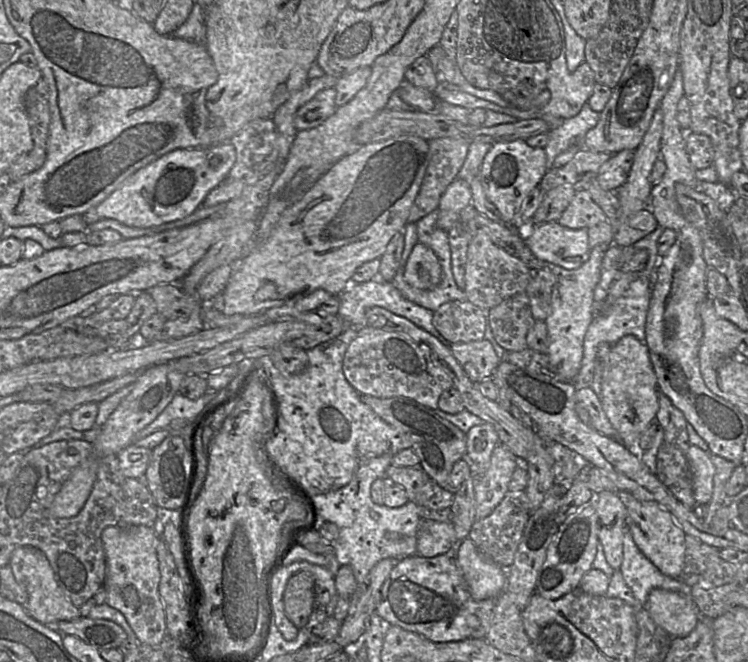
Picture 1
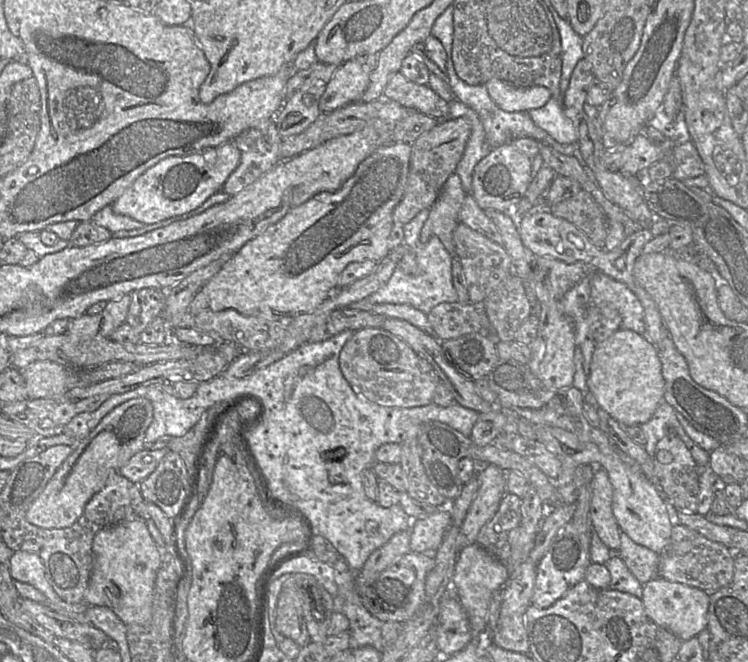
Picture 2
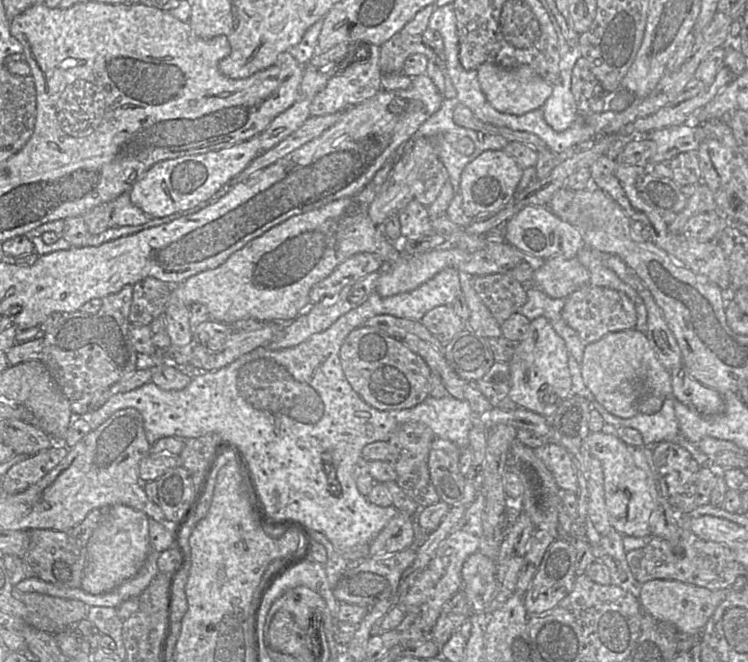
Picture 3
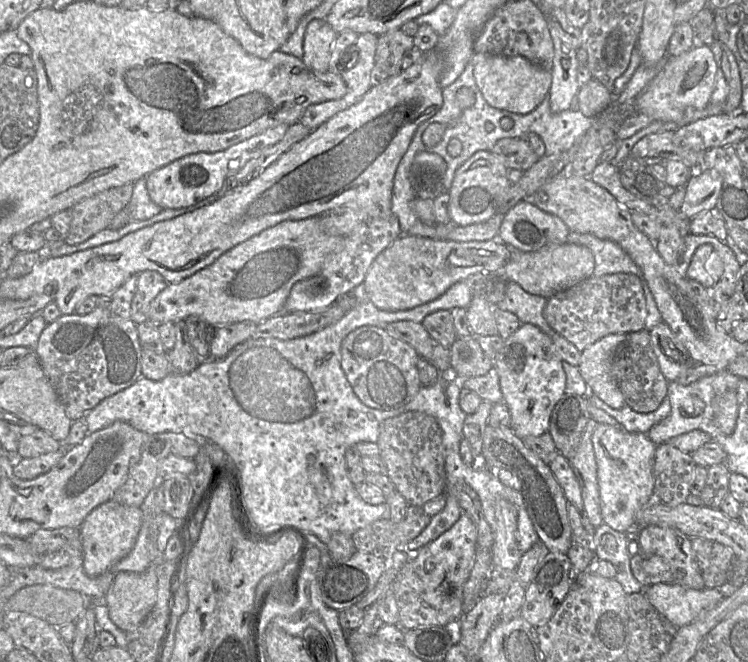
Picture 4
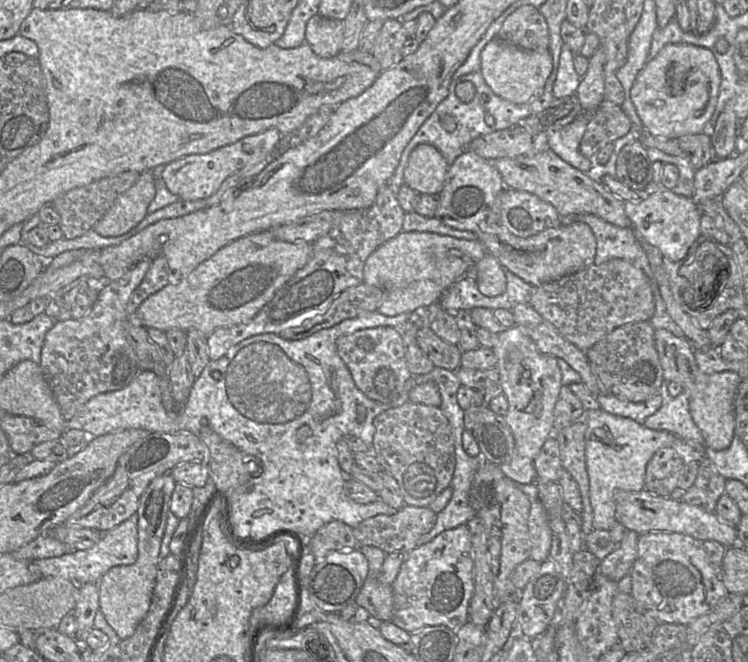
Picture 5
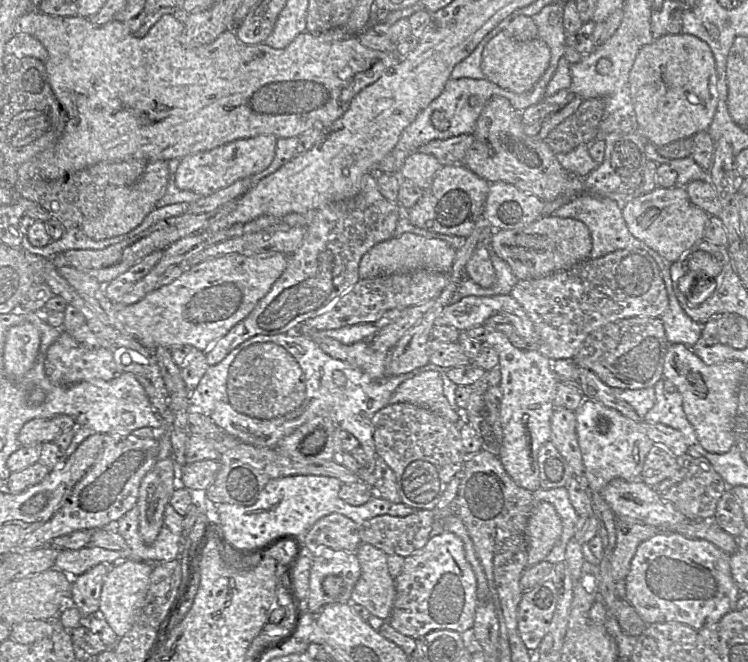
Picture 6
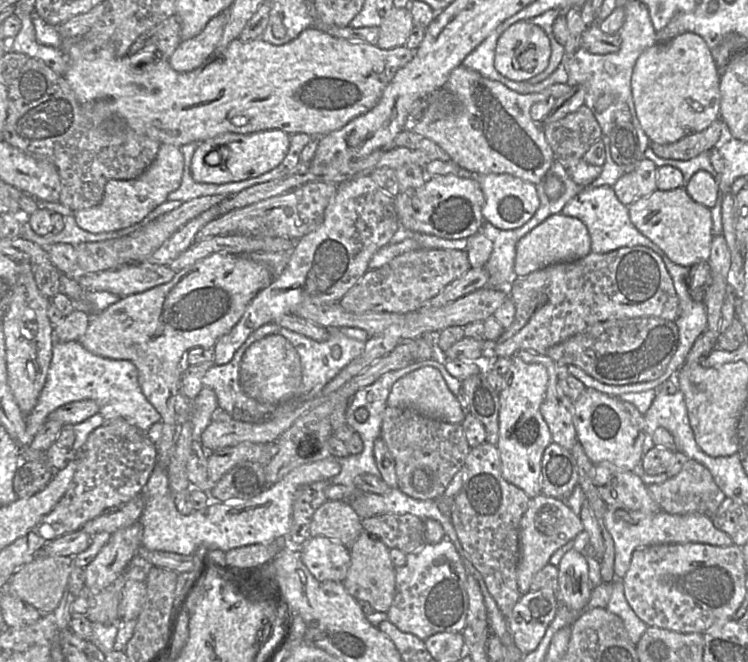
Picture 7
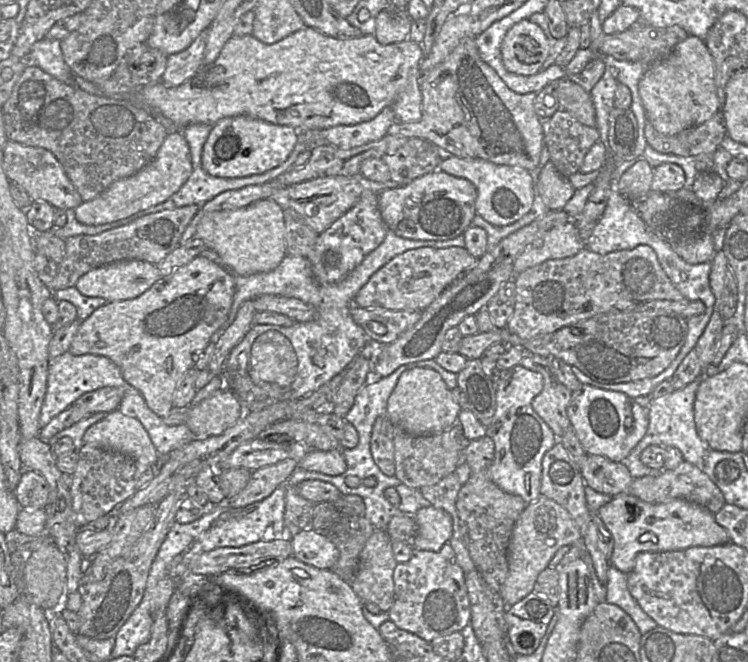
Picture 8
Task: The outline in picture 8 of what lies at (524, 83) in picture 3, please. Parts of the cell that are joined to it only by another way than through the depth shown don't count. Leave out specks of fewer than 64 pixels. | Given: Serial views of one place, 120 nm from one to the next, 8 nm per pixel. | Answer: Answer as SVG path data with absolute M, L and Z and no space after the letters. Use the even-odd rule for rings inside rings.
M529 19L514 24L501 44L505 69L519 75L534 75L539 72L549 50L549 41L544 31Z

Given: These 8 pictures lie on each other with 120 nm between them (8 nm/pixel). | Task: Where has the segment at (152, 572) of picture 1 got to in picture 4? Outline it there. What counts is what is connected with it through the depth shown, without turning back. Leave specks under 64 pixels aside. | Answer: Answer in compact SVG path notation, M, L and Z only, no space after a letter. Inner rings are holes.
M111 499L92 510L79 528L85 573L90 577L99 576L123 559L134 547L142 524L141 507L126 506Z

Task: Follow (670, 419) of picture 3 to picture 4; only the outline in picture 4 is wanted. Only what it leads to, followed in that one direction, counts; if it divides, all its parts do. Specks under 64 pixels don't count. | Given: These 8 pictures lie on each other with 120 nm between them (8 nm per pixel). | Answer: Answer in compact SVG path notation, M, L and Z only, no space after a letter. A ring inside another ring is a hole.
M594 394L588 398L588 401L613 417L626 431L635 433L647 434L652 426L667 418L671 412L671 404L667 396L661 405L650 413L635 412L628 405L623 406L621 409L614 409Z

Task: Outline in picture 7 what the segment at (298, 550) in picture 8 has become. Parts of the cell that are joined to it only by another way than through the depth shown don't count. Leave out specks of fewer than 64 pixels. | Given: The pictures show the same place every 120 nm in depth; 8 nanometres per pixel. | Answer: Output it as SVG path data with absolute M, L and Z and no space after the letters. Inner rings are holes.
M325 536L310 537L300 547L302 562L318 581L346 579L351 561L348 547Z

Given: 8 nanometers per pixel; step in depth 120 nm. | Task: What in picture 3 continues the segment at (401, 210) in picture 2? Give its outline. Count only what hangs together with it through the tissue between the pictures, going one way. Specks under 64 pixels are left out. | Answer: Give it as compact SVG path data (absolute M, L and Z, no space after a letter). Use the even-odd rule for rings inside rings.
M421 137L409 152L398 155L398 160L368 207L368 216L375 225L382 226L390 216L411 201L418 201L428 207L436 200L448 179L447 169L440 161L434 145L429 138Z

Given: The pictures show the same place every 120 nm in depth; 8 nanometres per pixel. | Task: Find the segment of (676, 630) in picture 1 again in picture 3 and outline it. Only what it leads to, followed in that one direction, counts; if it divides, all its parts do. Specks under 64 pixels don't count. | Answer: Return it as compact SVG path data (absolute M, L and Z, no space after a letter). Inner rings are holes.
M654 579L642 584L639 602L655 619L671 624L681 636L691 636L702 633L718 605L731 591L731 587L709 590L677 580Z

